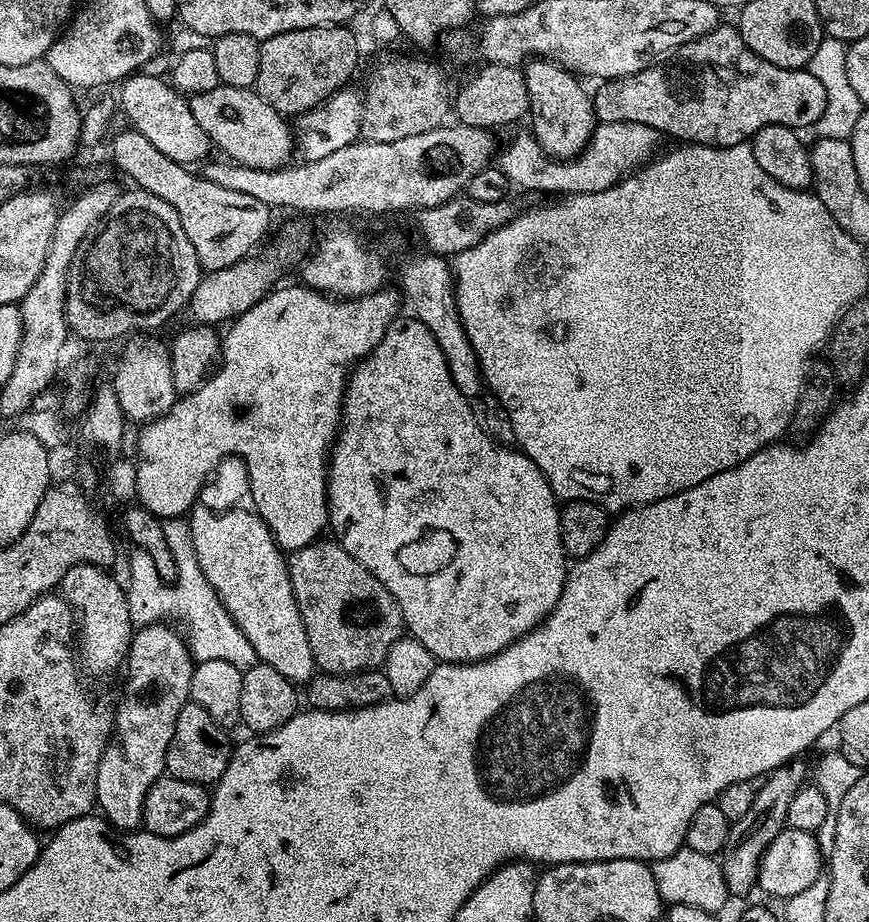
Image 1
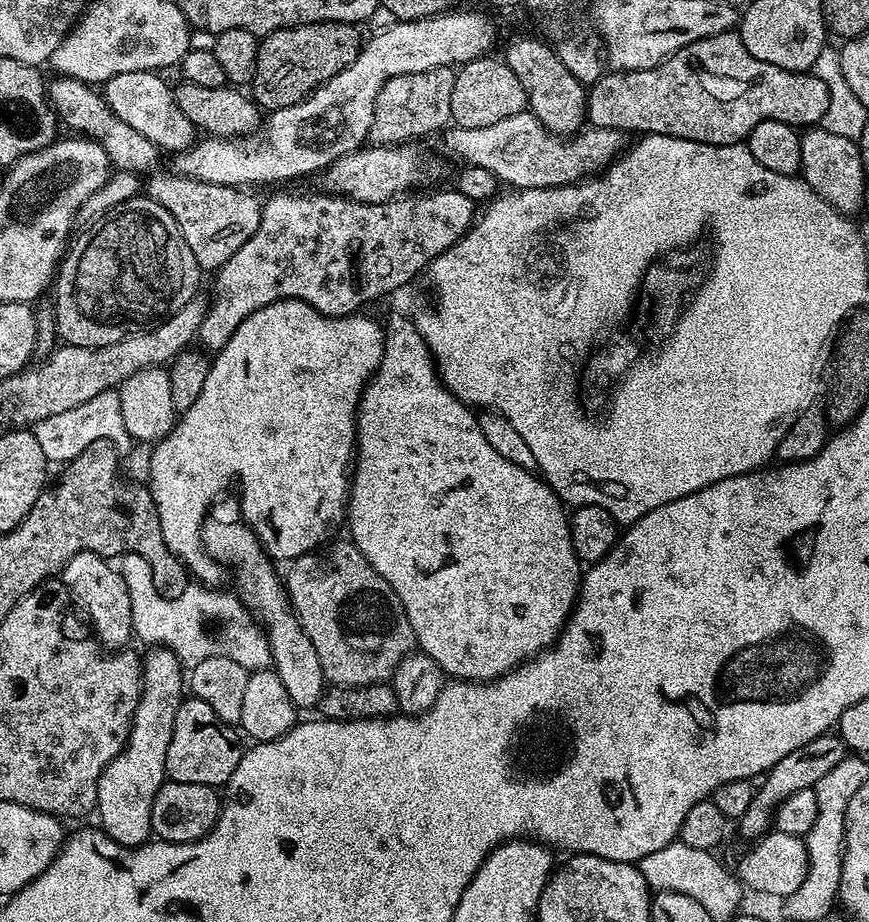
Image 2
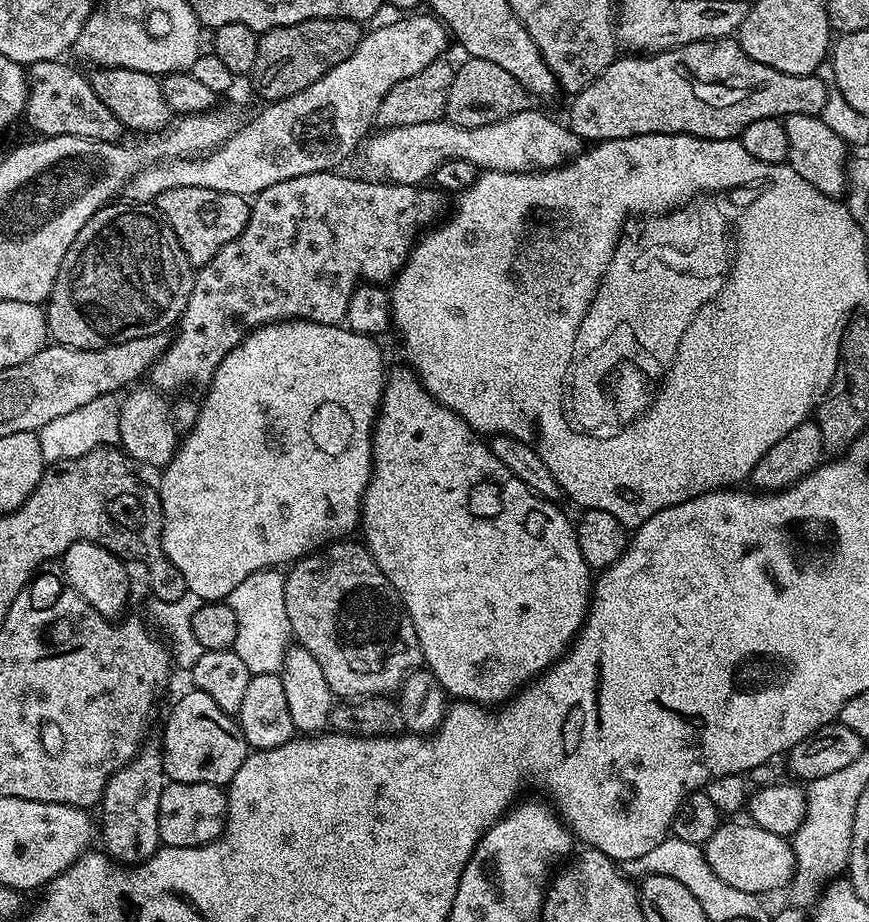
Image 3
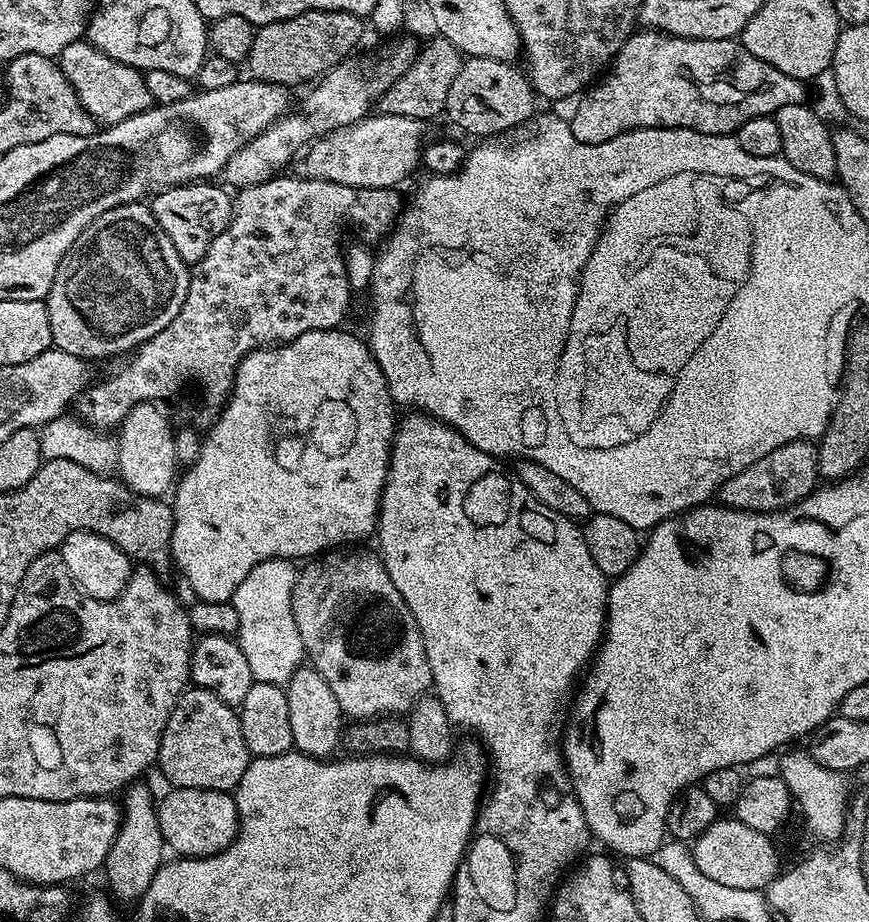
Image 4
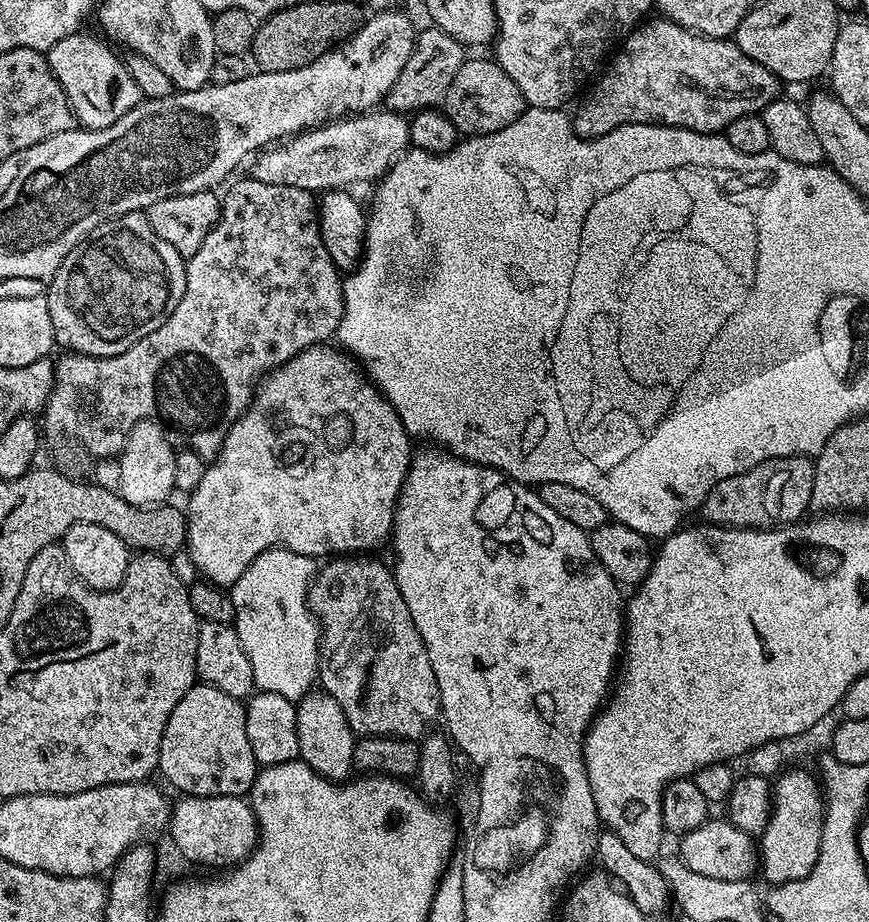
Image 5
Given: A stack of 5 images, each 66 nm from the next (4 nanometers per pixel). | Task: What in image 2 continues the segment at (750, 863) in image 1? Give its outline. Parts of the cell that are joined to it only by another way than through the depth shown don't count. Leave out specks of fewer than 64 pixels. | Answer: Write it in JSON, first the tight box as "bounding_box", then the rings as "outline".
{"bounding_box":[738,734,845,838],"outline":[[[836,734],[819,736],[806,742],[806,746],[798,746],[798,750],[790,750],[790,754],[786,754],[786,758],[782,758],[768,769],[766,775],[759,781],[761,784],[758,784],[754,798],[750,802],[750,810],[746,810],[746,814],[742,814],[739,818],[738,827],[741,834],[752,836],[751,838],[767,836],[774,824],[776,805],[790,798],[790,794],[798,794],[798,790],[814,788],[818,780],[829,774],[845,756],[844,742]]]}

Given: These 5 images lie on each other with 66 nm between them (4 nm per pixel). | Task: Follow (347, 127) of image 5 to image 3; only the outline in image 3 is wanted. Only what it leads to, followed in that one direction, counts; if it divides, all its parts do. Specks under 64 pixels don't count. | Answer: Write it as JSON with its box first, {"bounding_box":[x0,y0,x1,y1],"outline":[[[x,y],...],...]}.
{"bounding_box":[363,110,582,185],"outline":[[[525,110],[506,118],[502,122],[494,122],[490,126],[467,128],[451,124],[447,118],[434,122],[418,122],[418,126],[394,126],[373,131],[363,141],[364,168],[369,177],[380,182],[393,184],[423,185],[427,178],[435,177],[438,166],[447,160],[461,160],[476,165],[477,169],[491,172],[542,172],[549,168],[559,168],[569,160],[580,155],[582,141],[572,133],[571,128],[551,120],[544,112]]]}

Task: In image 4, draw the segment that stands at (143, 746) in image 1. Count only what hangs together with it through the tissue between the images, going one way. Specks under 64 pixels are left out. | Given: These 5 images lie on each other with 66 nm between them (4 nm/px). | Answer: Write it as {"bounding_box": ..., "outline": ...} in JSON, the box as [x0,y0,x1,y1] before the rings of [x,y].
{"bounding_box":[103,782,166,901],"outline":[[[133,782],[123,789],[122,815],[119,821],[119,828],[116,840],[110,846],[110,854],[106,854],[103,875],[108,875],[107,891],[117,901],[132,900],[139,901],[141,894],[150,886],[154,874],[166,863],[166,845],[162,838],[162,830],[158,826],[156,817],[157,797],[152,797],[150,789],[144,782]]]}

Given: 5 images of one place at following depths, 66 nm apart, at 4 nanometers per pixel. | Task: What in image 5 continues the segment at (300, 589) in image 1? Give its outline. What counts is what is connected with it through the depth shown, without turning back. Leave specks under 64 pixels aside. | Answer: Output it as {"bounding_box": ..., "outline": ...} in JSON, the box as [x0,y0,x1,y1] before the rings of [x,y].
{"bounding_box":[308,554,441,741],"outline":[[[341,554],[329,559],[325,563],[328,565],[325,568],[323,565],[312,577],[312,585],[308,588],[308,609],[312,611],[316,623],[320,625],[318,684],[323,691],[332,695],[334,702],[338,702],[338,706],[342,706],[342,714],[346,714],[346,722],[352,731],[360,736],[396,736],[399,740],[419,741],[426,730],[433,727],[431,724],[441,719],[440,695],[438,682],[434,678],[434,666],[430,666],[430,654],[422,642],[422,634],[418,634],[418,626],[414,626],[414,618],[410,618],[410,610],[406,610],[406,602],[402,598],[402,590],[398,590],[393,569],[389,565],[387,568],[380,560],[371,560],[372,558],[368,554]]]}

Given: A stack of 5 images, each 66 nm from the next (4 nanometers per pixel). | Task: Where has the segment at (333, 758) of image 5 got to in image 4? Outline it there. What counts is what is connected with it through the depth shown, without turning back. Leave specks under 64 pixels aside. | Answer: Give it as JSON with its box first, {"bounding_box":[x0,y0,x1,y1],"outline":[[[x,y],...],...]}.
{"bounding_box":[286,666,346,757],"outline":[[[301,666],[288,679],[286,691],[290,706],[290,734],[295,751],[305,752],[307,756],[331,757],[335,753],[332,751],[339,744],[341,747],[346,717],[338,706],[338,698],[334,698],[334,690],[330,690],[326,678],[322,678],[316,668]]]}

